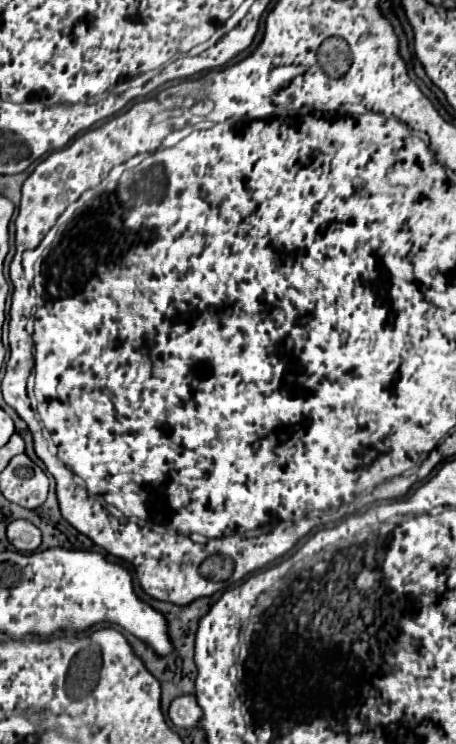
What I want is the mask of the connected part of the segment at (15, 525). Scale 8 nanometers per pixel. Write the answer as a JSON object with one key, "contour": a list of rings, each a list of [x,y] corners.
{"contour":[[[12,520],[6,528],[6,534],[10,544],[20,552],[32,552],[42,542],[40,530],[28,520]]]}

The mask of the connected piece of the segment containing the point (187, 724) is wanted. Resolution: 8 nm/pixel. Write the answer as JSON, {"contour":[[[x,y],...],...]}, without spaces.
{"contour":[[[186,694],[184,698],[176,698],[176,702],[170,704],[168,716],[178,728],[196,728],[202,720],[202,710],[194,694]]]}

